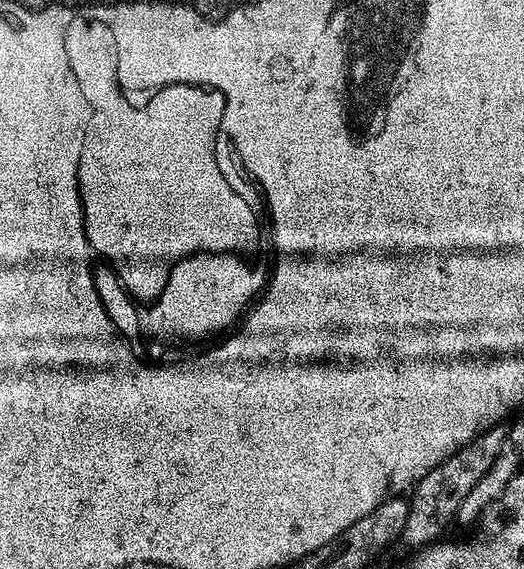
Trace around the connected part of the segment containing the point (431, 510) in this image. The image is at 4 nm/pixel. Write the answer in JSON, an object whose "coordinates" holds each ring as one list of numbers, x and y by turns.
{"coordinates":[[503,426,489,427,480,432,475,439,462,445,446,461,442,461,426,477,422,477,416,486,411,488,408,499,408,512,406,513,406,529,402,529,400,539,408,549,430,547,441,538,440,535,451,523,454,523,458,509,466,498,466,493,486,477,490,465,500,456,506,446,506,431]]}

